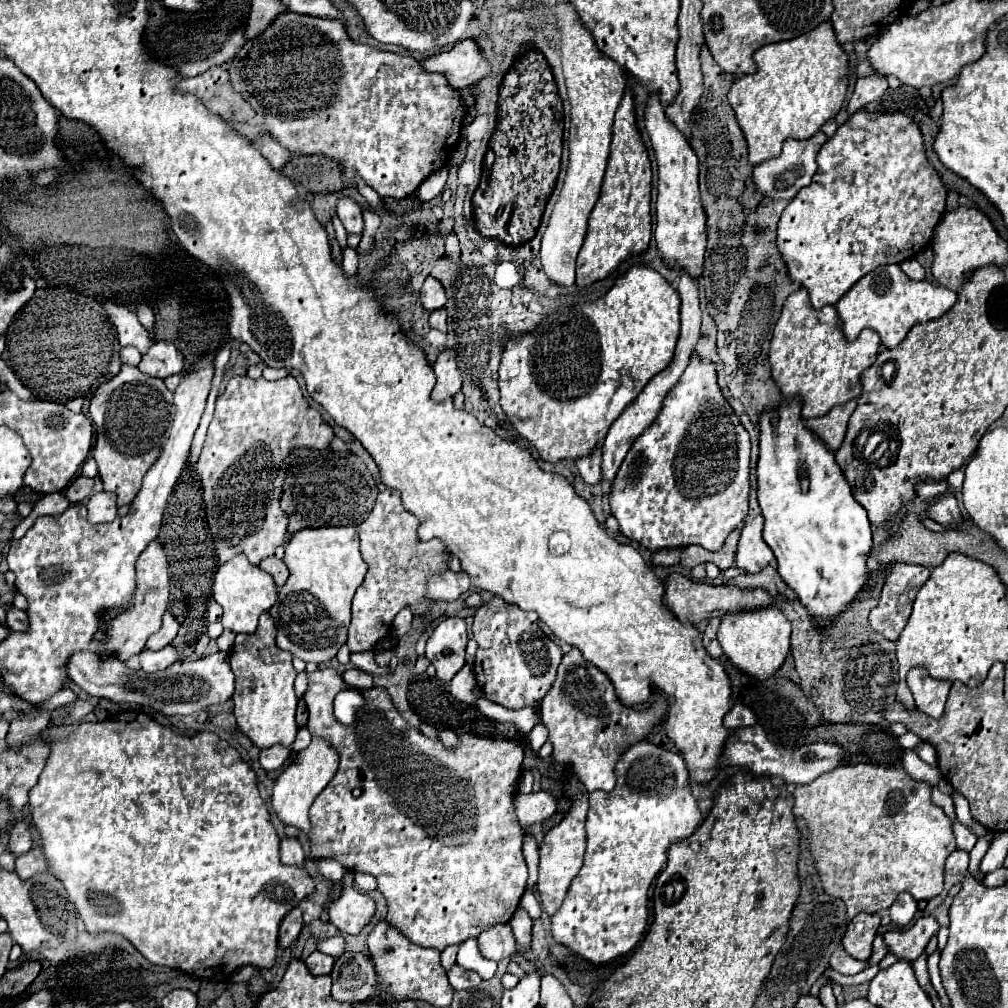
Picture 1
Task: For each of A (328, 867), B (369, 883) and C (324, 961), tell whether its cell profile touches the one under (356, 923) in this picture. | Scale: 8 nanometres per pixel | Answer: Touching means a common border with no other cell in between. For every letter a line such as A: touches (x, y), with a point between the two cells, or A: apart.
A: touches (343, 876)
B: touches (356, 887)
C: apart

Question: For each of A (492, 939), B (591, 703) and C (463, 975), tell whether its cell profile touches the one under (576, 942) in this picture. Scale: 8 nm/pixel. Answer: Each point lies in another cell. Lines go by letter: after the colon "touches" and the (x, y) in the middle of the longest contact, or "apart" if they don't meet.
A: apart
B: touches (614, 768)
C: apart

